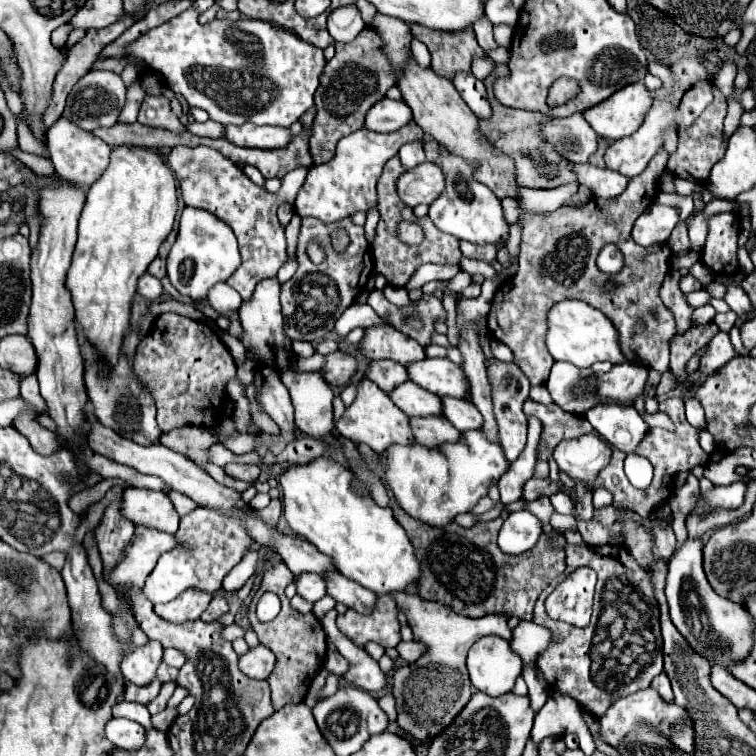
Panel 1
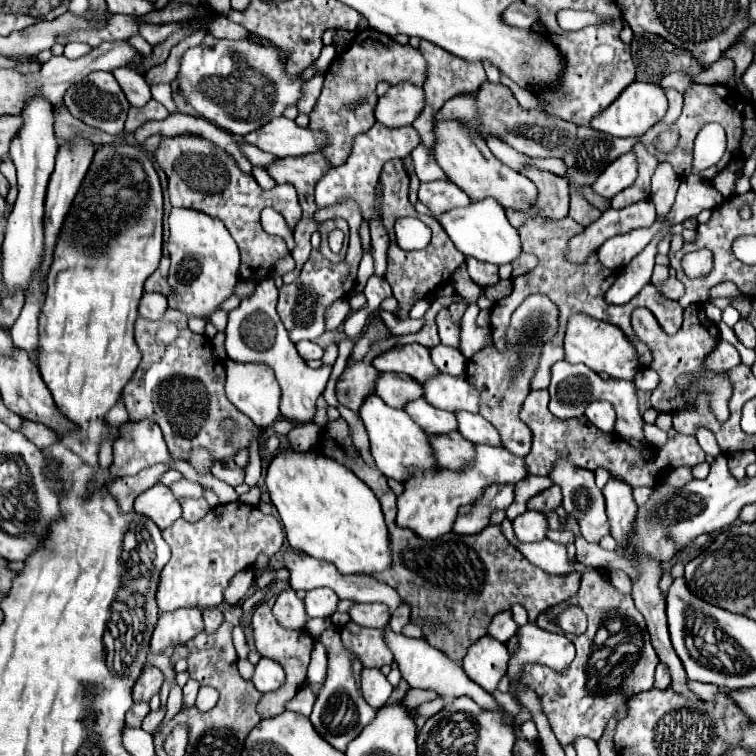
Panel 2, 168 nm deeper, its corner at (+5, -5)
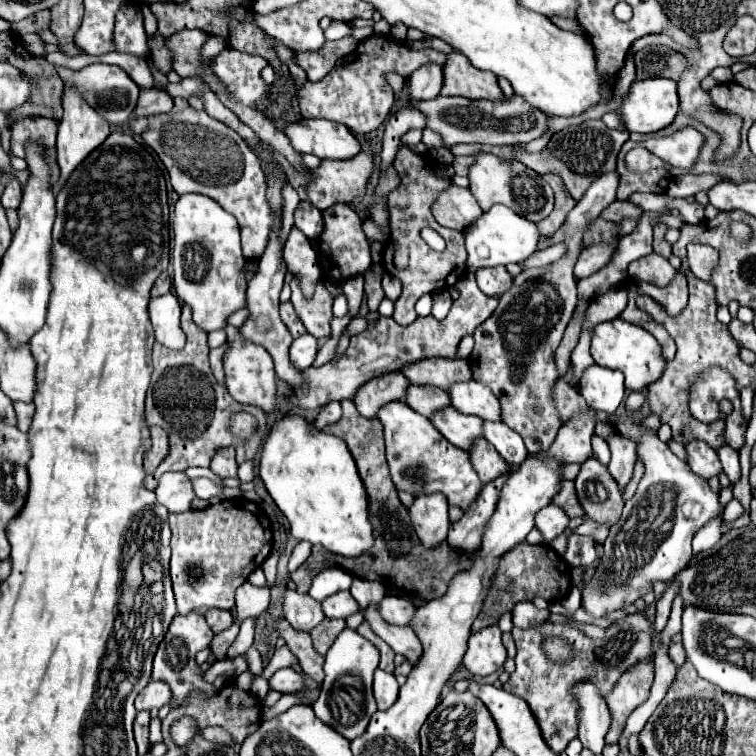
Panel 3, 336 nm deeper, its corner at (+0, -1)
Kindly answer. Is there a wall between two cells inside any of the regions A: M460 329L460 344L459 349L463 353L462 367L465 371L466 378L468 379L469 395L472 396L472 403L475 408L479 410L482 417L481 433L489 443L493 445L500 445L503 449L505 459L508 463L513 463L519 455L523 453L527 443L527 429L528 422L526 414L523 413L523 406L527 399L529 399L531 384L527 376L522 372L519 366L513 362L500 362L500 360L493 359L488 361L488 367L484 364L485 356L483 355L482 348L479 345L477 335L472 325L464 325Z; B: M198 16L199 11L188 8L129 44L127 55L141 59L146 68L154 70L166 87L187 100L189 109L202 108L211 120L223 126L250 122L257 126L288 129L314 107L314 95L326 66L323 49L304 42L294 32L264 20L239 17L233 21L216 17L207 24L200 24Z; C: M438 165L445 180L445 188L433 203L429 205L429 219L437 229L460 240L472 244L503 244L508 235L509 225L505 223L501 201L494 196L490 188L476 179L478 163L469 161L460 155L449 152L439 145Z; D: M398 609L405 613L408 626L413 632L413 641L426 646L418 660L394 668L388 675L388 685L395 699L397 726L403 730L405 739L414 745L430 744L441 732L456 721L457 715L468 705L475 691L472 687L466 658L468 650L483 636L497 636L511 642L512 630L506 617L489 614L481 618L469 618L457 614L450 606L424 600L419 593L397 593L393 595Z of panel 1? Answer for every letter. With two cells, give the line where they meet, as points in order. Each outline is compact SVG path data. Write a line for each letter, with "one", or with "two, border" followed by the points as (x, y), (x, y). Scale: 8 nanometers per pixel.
A: two, border (487, 367), (486, 375), (491, 386), (493, 415), (497, 424), (500, 444)
B: one
C: one
D: one

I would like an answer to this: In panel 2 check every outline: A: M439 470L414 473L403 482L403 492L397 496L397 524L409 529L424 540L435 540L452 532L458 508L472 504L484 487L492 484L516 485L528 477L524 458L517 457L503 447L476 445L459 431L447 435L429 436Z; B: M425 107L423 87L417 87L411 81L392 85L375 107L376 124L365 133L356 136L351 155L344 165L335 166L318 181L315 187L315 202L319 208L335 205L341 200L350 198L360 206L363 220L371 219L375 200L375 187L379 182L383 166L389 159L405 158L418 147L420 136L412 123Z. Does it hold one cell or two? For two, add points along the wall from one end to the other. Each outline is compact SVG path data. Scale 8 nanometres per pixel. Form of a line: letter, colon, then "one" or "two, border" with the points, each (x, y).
A: two, border (476, 445), (474, 460), (466, 467), (458, 471), (439, 468)
B: two, border (377, 122), (390, 127), (411, 125)

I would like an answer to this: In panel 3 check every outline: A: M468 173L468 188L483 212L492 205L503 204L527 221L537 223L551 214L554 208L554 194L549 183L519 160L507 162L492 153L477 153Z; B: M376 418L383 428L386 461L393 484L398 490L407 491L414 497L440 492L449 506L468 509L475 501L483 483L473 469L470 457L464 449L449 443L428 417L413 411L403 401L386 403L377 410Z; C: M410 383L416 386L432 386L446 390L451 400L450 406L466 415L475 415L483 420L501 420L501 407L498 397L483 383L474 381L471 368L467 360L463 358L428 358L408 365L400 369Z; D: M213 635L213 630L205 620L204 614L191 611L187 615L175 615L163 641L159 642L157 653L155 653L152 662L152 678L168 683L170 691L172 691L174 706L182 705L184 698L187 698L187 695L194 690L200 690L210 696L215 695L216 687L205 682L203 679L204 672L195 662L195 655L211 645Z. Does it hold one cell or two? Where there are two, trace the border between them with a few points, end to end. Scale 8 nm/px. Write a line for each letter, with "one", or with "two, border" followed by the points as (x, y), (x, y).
A: one
B: one
C: two, border (472, 379), (455, 381), (448, 390)
D: one

